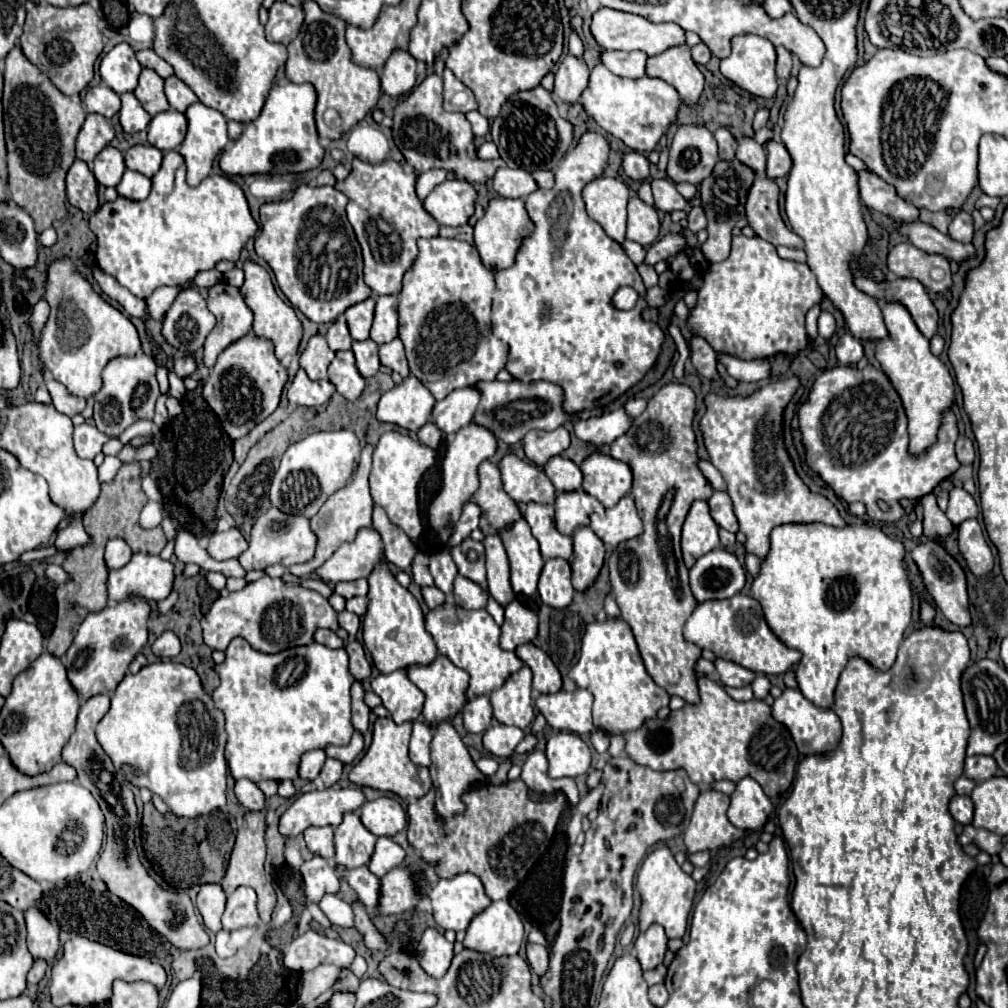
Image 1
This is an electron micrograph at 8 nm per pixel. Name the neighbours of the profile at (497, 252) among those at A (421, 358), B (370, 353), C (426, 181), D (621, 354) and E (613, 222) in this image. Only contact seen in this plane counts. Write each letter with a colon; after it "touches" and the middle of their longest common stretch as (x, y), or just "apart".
A: touches (481, 260)
B: apart
C: apart
D: touches (520, 239)
E: apart

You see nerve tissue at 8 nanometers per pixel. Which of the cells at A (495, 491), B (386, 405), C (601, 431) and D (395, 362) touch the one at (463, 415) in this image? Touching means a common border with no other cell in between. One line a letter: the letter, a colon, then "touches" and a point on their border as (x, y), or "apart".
A: apart
B: touches (431, 410)
C: apart
D: apart

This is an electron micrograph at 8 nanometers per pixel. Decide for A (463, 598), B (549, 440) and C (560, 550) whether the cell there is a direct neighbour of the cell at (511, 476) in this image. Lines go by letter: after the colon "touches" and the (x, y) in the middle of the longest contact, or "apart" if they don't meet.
A: apart
B: touches (534, 463)
C: touches (541, 503)

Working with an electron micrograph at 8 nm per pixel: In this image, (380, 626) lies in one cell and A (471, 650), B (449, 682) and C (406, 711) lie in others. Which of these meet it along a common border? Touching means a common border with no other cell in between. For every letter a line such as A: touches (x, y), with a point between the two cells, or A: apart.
A: touches (431, 635)
B: touches (423, 665)
C: touches (393, 671)

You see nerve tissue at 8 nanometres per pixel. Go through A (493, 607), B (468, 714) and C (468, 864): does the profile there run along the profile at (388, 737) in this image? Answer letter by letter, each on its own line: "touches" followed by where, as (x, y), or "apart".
A: apart
B: apart
C: touches (421, 797)

